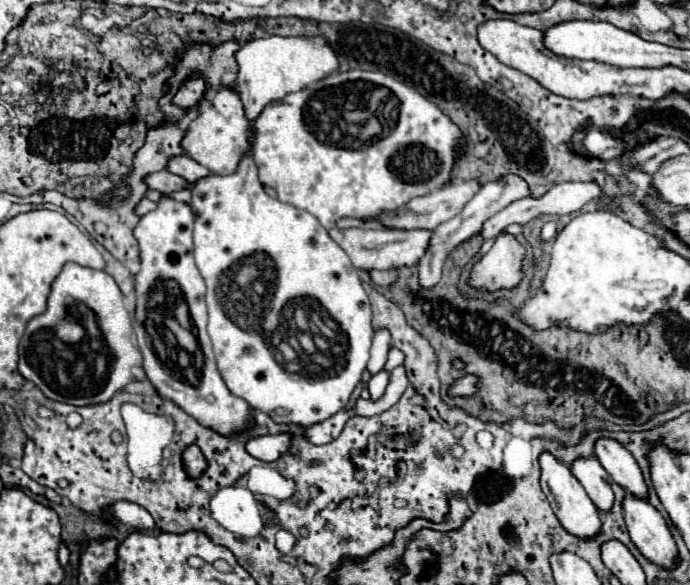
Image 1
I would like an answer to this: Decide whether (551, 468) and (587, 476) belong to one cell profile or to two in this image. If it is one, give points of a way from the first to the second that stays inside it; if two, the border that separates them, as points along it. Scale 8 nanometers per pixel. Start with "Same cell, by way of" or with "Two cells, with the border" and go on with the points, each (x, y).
Two cells, with the border (569, 465), (572, 474), (582, 484), (590, 500), (594, 502), (602, 514)

